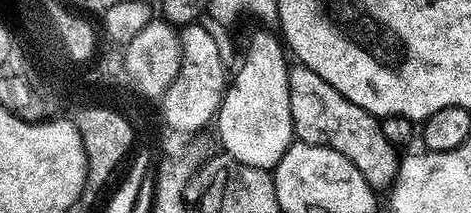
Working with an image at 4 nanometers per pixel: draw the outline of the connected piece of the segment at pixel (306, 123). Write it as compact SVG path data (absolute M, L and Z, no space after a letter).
M300 63L294 64L289 70L289 98L296 140L312 145L326 145L329 149L339 151L339 155L351 159L351 163L359 167L359 175L367 179L374 191L384 190L396 177L398 150L387 143L387 139L383 139L380 120L372 113L343 99L343 95L339 95L331 83L323 83L315 71Z

